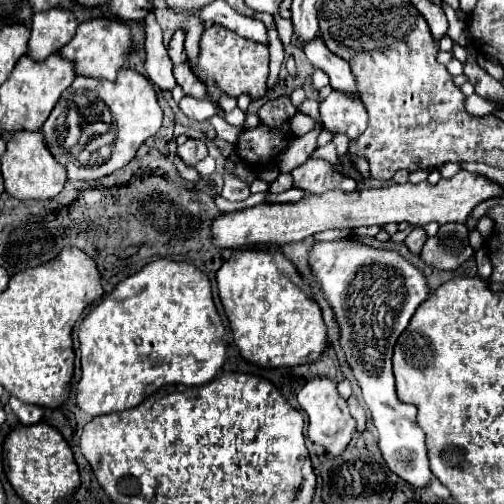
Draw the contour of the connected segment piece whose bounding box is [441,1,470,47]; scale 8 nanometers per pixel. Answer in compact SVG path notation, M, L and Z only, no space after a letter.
M441 1L441 3L449 22L447 35L460 46L467 46L468 41L470 43L470 37L468 35L465 23L459 21L455 11L446 2Z

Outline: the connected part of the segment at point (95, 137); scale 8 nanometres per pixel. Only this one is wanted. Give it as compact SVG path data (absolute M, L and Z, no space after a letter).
M121 68L117 74L117 80L113 82L97 80L89 76L77 76L75 82L57 100L41 132L55 160L67 168L69 180L97 180L129 164L137 148L147 138L157 134L157 130L161 128L161 120L163 120L163 110L159 108L153 84L143 74L131 68Z

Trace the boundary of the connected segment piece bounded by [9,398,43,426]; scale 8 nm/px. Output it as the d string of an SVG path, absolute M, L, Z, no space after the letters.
M11 398L11 408L15 412L15 416L21 420L21 424L25 426L31 426L31 424L37 424L41 418L43 418L43 408L39 406L27 406L25 402L19 402L17 398Z

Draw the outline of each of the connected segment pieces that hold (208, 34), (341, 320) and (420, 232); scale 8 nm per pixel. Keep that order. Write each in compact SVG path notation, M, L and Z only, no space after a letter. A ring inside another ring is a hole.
M213 24L203 32L199 46L201 46L201 52L199 52L197 76L207 84L207 92L213 100L219 100L221 92L229 96L239 96L247 92L251 98L261 98L267 92L269 50L265 44L253 42L219 24ZM213 82L217 86L211 86Z
M359 240L315 242L309 252L309 268L339 326L339 344L363 390L373 424L379 434L379 450L395 474L413 486L425 486L433 476L427 462L423 430L419 430L415 406L399 402L391 370L393 346L407 328L417 306L427 300L427 276L401 254L375 248Z
M415 226L411 230L411 234L405 238L405 244L409 246L411 252L417 252L419 254L421 248L423 248L423 244L425 244L425 240L427 240L427 232L421 226Z

